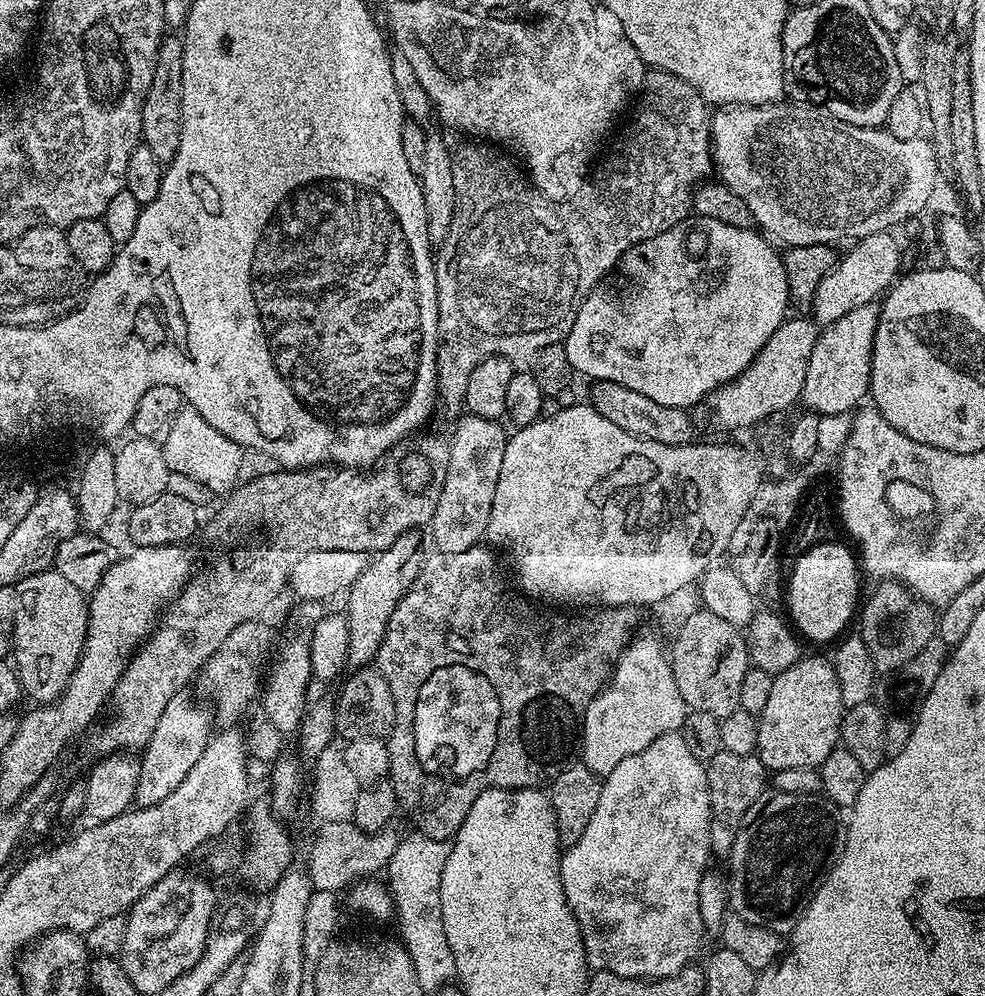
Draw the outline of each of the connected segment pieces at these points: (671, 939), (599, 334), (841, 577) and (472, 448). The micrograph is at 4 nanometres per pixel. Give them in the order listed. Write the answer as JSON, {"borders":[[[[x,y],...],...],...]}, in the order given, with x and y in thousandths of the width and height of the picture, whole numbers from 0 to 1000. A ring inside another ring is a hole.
{"borders":[[[[677,735],[664,741],[664,745],[656,749],[656,753],[648,757],[640,757],[640,761],[627,765],[627,769],[623,769],[623,773],[612,780],[607,797],[607,810],[604,811],[595,834],[591,836],[591,841],[587,841],[587,845],[583,845],[583,849],[572,852],[569,860],[571,894],[575,898],[575,906],[583,922],[589,928],[598,973],[627,978],[645,984],[671,984],[688,978],[706,965],[703,963],[706,962],[707,955],[714,950],[717,943],[713,917],[709,912],[709,886],[713,886],[715,877],[721,871],[719,863],[721,864],[723,859],[722,832],[723,814],[721,813],[721,793],[717,785],[717,767],[716,764],[705,761],[705,756],[696,750],[690,735]]],[[[701,215],[696,220],[689,221],[684,227],[680,227],[680,231],[672,231],[672,235],[664,235],[664,239],[656,239],[652,244],[646,245],[643,249],[637,249],[632,257],[629,258],[627,266],[627,274],[629,278],[626,279],[625,285],[621,285],[618,289],[614,287],[606,288],[596,299],[591,303],[591,307],[587,311],[587,315],[583,319],[583,327],[579,331],[579,335],[572,341],[573,350],[575,351],[575,359],[579,359],[579,367],[582,374],[593,378],[598,378],[598,383],[604,384],[607,382],[614,382],[615,384],[623,384],[636,388],[640,392],[648,392],[648,396],[656,396],[656,400],[660,400],[664,404],[668,404],[672,408],[684,408],[685,410],[693,410],[695,412],[702,411],[706,406],[720,398],[726,390],[732,390],[737,384],[741,384],[745,380],[749,380],[757,371],[757,367],[761,367],[761,363],[765,363],[765,359],[774,351],[774,347],[778,347],[778,343],[782,339],[782,335],[786,335],[786,331],[790,331],[790,327],[801,316],[802,298],[800,296],[800,284],[798,283],[798,271],[796,270],[796,258],[791,252],[787,253],[783,249],[779,236],[773,235],[766,228],[760,227],[758,229],[750,229],[749,227],[737,227],[737,223],[725,223],[725,219],[713,219],[706,215]]],[[[838,544],[826,548],[822,553],[807,559],[805,565],[808,567],[805,568],[804,579],[800,582],[800,614],[804,617],[803,626],[807,634],[817,644],[848,644],[864,622],[866,626],[871,614],[875,574],[866,551],[860,545],[849,545]]],[[[478,416],[471,418],[461,434],[461,440],[456,443],[458,456],[453,484],[435,528],[439,532],[440,549],[451,555],[469,555],[482,549],[492,539],[515,446],[515,433],[512,434],[507,423]]]]}

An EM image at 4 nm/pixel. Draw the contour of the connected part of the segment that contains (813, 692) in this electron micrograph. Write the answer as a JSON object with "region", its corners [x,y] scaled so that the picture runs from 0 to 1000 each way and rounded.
{"region":[[[813,658],[812,663],[802,669],[802,673],[794,673],[784,680],[782,702],[778,704],[778,713],[774,713],[770,720],[772,728],[766,758],[784,775],[802,773],[805,769],[831,772],[832,767],[839,765],[841,758],[853,747],[853,727],[857,724],[858,714],[855,693],[851,693],[851,681],[847,677],[844,662]]]}

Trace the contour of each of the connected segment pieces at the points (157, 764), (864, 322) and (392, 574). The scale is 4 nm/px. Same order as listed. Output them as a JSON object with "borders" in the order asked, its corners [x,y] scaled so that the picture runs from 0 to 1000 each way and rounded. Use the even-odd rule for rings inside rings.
{"borders":[[[[184,693],[177,701],[173,701],[173,705],[169,705],[169,713],[164,713],[164,721],[160,721],[160,729],[156,729],[156,737],[152,737],[152,745],[145,751],[144,758],[141,760],[142,776],[140,777],[138,807],[143,811],[156,809],[160,805],[164,805],[164,801],[177,797],[177,793],[181,793],[181,789],[185,789],[189,777],[193,777],[193,773],[197,773],[201,761],[205,761],[205,753],[209,753],[212,743],[217,738],[216,712],[211,709],[206,711],[197,700],[190,699],[189,696],[190,694]]],[[[886,303],[879,307],[871,307],[871,311],[863,311],[863,315],[855,315],[831,330],[826,351],[822,354],[822,367],[818,367],[818,384],[814,388],[812,402],[819,413],[831,419],[843,416],[861,416],[874,405],[873,401],[882,397],[885,389],[885,348],[887,335],[893,318],[893,305]]],[[[421,533],[411,534],[395,550],[381,559],[370,571],[363,584],[357,586],[351,595],[353,601],[353,628],[355,629],[355,653],[353,665],[358,672],[373,671],[382,662],[382,655],[394,632],[396,620],[406,601],[413,596],[428,569],[426,542]]]]}

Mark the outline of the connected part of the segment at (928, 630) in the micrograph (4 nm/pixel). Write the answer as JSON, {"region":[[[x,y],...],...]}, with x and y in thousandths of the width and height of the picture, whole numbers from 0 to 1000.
{"region":[[[902,580],[890,586],[893,587],[886,592],[885,599],[881,603],[878,601],[872,611],[871,637],[875,645],[879,645],[879,653],[883,653],[883,661],[887,661],[890,676],[905,677],[920,669],[920,665],[924,665],[924,661],[950,639],[952,614],[909,581]]]}

